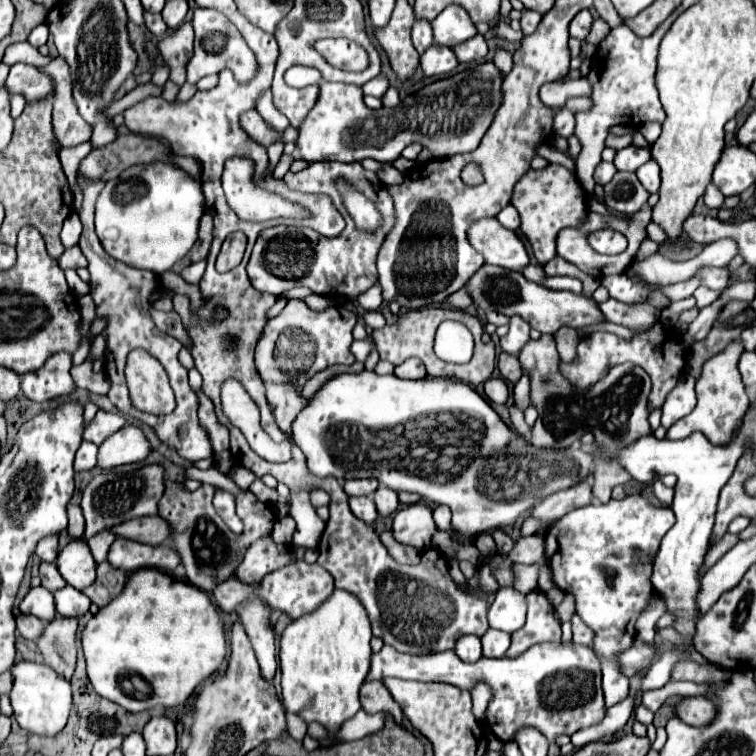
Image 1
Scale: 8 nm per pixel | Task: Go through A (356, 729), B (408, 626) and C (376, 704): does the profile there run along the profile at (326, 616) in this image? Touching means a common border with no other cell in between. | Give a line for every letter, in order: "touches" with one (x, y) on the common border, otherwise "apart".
A: touches (344, 721)
B: touches (357, 599)
C: touches (359, 694)

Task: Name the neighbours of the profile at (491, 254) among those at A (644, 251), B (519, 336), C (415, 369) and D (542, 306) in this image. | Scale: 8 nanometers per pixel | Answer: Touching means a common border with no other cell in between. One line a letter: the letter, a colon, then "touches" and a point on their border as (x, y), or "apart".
A: apart
B: apart
C: apart
D: touches (503, 267)

